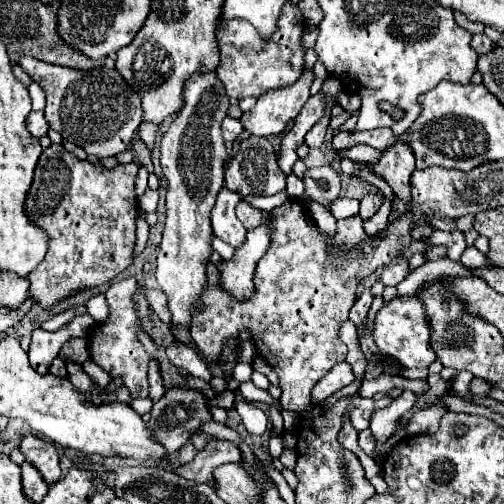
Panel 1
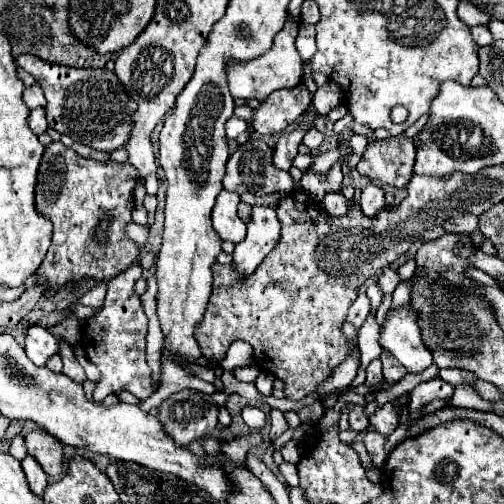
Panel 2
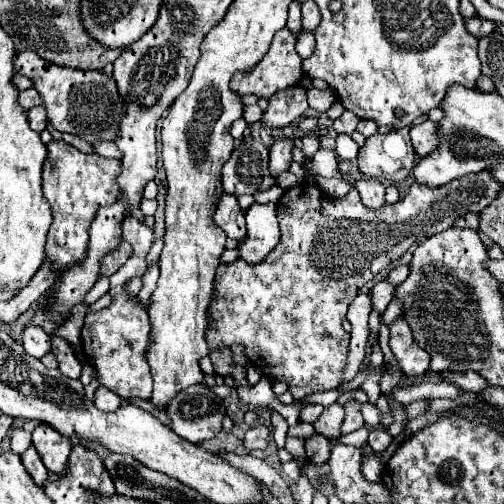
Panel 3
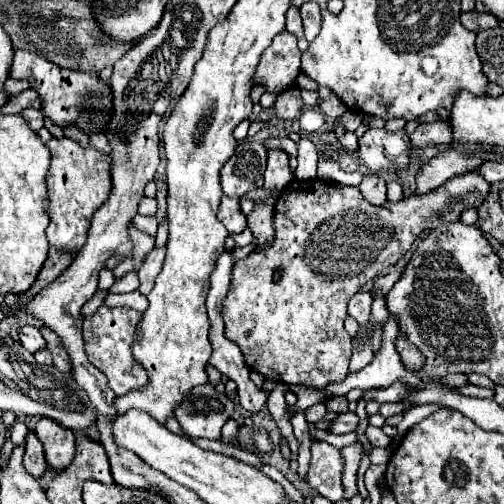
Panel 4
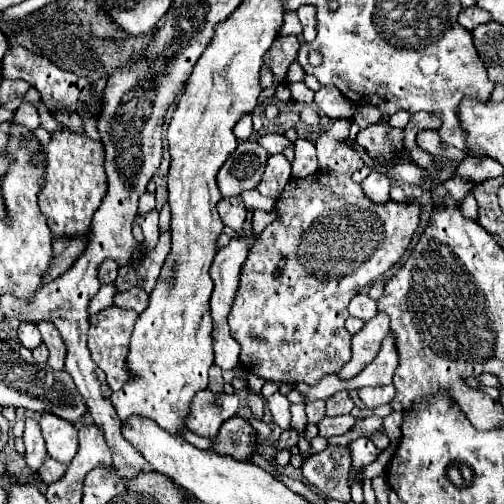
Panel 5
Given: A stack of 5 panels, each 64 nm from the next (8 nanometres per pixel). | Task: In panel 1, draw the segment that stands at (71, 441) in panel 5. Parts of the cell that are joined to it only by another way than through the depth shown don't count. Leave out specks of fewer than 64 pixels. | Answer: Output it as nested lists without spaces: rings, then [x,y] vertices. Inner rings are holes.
[[[28,434],[20,442],[20,450],[26,454],[26,460],[32,462],[40,470],[42,478],[48,484],[52,484],[60,478],[60,474],[62,474],[60,456],[58,456],[58,450],[52,442],[38,438],[34,434]]]

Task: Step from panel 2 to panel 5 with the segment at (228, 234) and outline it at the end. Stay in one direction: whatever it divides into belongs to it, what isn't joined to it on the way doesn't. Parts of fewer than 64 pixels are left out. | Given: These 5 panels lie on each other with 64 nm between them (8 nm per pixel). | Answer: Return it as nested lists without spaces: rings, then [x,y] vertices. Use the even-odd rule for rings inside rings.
[[[222,198],[218,202],[218,212],[220,218],[226,226],[230,226],[232,230],[242,230],[244,228],[244,220],[246,220],[246,208],[242,204],[242,198]]]

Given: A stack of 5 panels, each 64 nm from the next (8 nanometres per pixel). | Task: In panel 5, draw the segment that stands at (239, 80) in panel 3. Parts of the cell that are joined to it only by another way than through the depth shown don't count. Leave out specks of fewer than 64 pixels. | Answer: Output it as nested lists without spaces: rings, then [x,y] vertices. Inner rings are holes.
[[[280,36],[276,38],[276,42],[272,44],[272,48],[266,54],[266,64],[270,64],[272,72],[274,72],[274,80],[284,82],[286,70],[288,66],[296,60],[296,52],[298,52],[298,38],[296,36]]]

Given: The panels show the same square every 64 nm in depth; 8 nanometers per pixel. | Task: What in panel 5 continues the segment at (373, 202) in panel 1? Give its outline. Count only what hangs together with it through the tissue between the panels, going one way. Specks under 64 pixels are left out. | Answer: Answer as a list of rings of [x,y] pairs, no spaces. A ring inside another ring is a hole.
[[[372,172],[372,174],[362,182],[362,188],[364,188],[364,194],[366,194],[372,202],[384,204],[384,202],[390,200],[392,182],[388,180],[388,176],[384,176],[384,174],[380,174],[380,172]]]

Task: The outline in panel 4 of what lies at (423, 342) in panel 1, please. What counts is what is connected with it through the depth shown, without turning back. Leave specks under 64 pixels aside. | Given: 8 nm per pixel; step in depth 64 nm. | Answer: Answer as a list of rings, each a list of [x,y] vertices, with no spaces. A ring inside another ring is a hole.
[[[398,336],[398,340],[396,340],[396,348],[398,348],[398,352],[400,352],[402,362],[404,362],[406,368],[416,370],[416,368],[420,368],[420,366],[424,364],[424,356],[422,356],[414,346],[410,346],[408,340],[404,340],[404,336]]]

